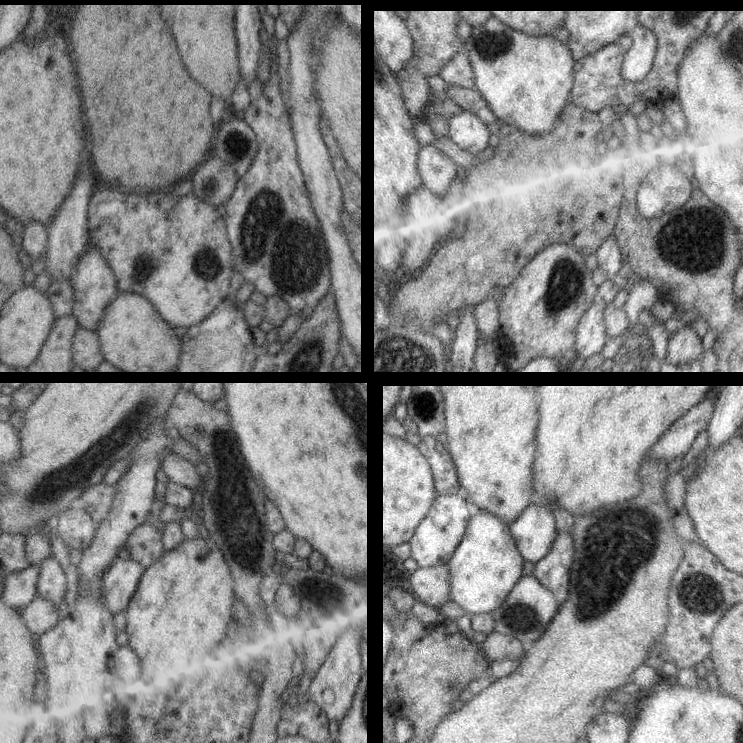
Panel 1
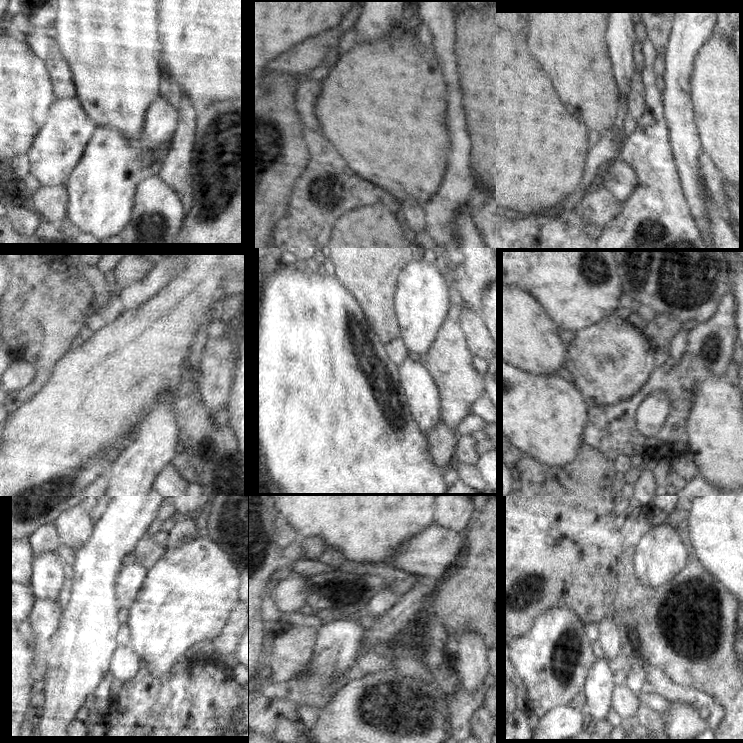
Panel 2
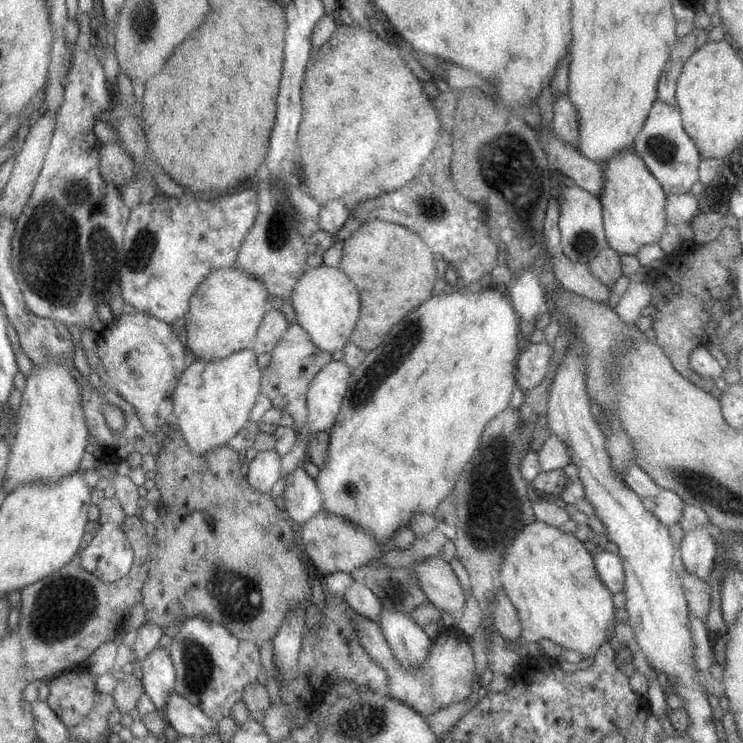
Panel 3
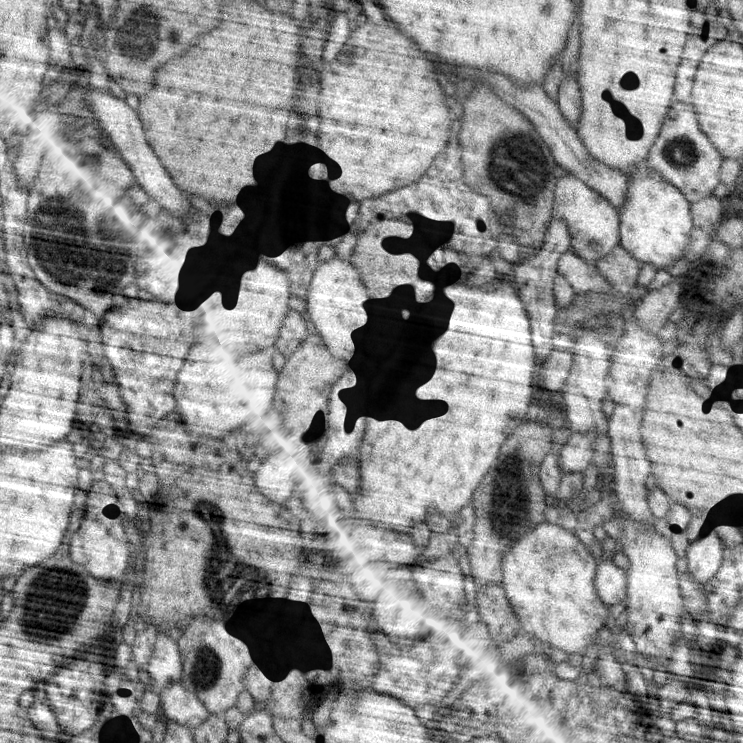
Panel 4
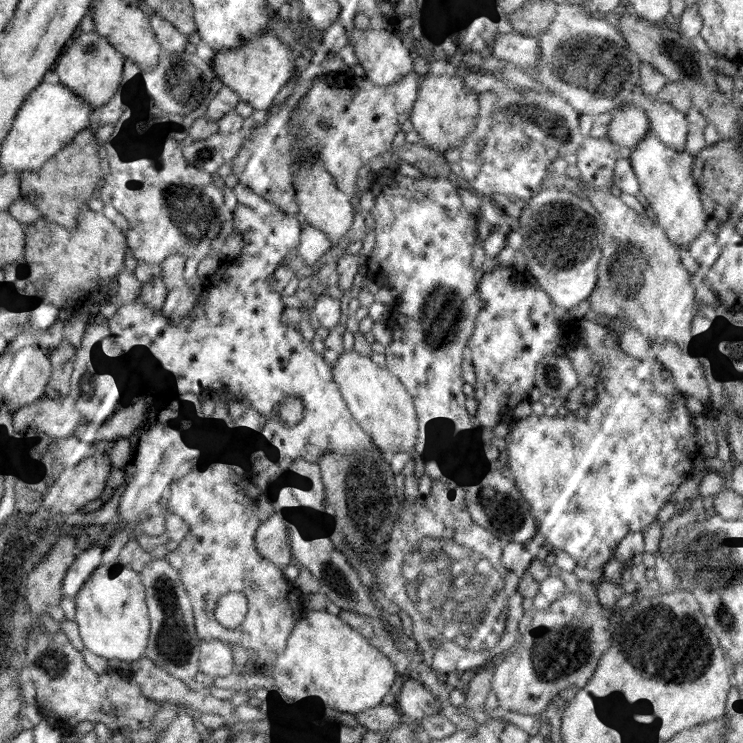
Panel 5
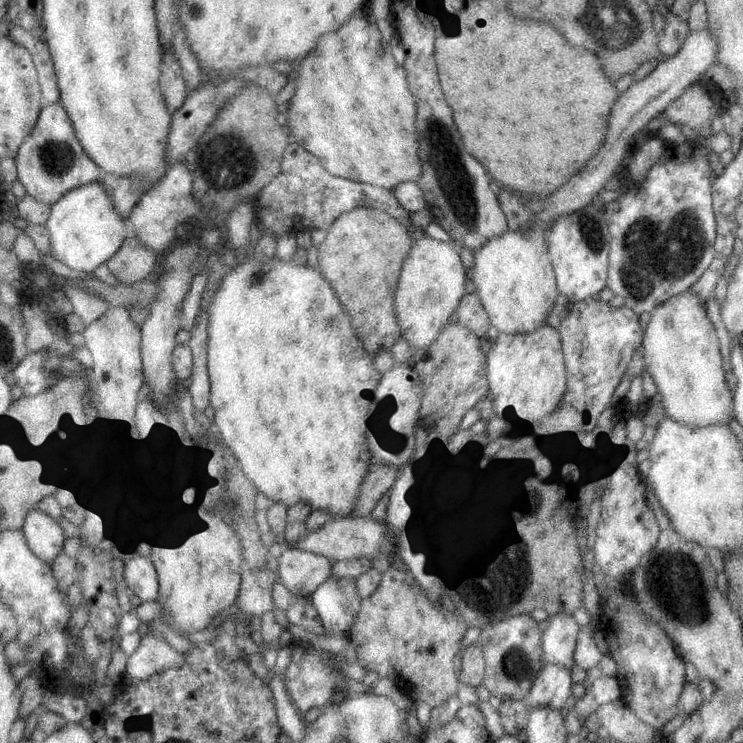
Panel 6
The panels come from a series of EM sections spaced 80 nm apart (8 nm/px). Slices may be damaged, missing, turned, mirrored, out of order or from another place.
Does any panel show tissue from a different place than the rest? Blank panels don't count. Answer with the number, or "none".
5

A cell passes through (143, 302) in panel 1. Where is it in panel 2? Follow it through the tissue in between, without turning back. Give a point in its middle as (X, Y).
(520, 333)

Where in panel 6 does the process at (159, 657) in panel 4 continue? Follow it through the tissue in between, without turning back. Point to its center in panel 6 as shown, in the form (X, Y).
(558, 640)

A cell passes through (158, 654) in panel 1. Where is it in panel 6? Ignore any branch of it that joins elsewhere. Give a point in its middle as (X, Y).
(197, 563)

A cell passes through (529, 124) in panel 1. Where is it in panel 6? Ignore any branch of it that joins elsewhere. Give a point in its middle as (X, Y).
(527, 373)

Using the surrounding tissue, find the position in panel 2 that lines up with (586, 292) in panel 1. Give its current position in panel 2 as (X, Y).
(593, 658)

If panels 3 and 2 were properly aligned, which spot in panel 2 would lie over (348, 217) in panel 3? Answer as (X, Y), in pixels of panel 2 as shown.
(396, 206)

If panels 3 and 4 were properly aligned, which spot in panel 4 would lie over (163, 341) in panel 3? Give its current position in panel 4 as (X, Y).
(167, 326)

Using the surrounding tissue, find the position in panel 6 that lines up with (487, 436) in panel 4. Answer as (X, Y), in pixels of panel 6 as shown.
(247, 433)

